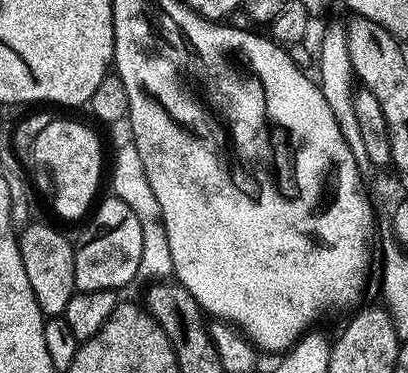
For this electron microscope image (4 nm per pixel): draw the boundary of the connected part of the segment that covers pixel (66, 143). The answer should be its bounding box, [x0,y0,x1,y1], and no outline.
[33,118,101,220]

